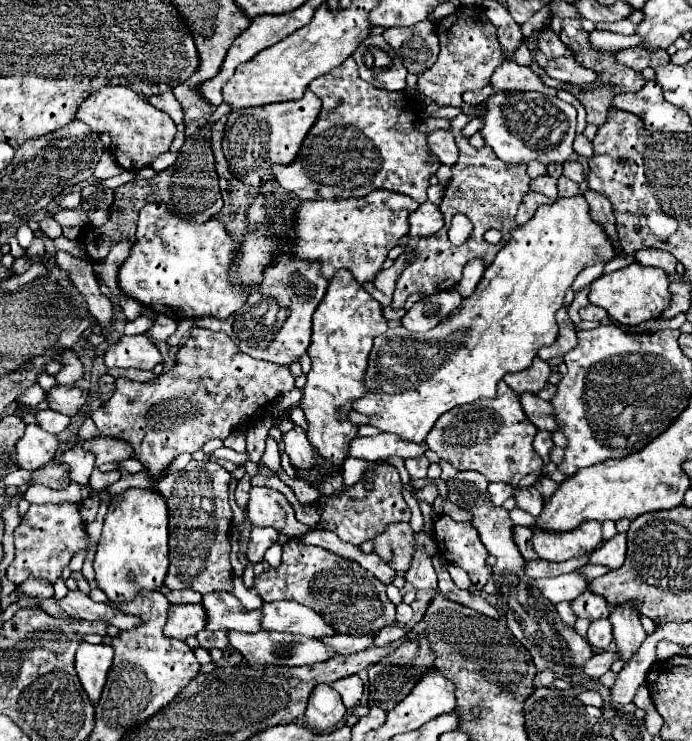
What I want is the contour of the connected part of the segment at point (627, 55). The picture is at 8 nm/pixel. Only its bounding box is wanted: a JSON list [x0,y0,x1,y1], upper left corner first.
[614,47,670,71]

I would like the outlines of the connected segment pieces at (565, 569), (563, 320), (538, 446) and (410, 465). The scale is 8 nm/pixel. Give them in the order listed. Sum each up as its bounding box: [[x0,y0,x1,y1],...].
[[524,555,588,579],[538,307,576,361],[534,431,554,463],[404,455,430,479]]

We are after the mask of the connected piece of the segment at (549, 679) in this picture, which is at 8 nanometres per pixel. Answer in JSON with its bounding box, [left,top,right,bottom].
[534,669,556,689]

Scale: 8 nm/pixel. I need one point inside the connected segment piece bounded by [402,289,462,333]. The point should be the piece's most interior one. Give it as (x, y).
(425, 314)

